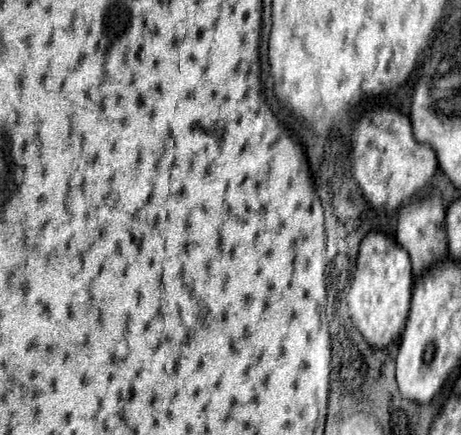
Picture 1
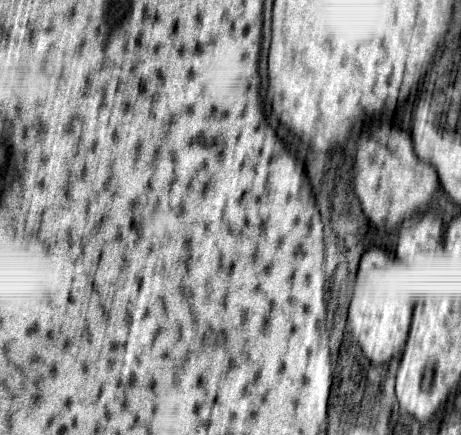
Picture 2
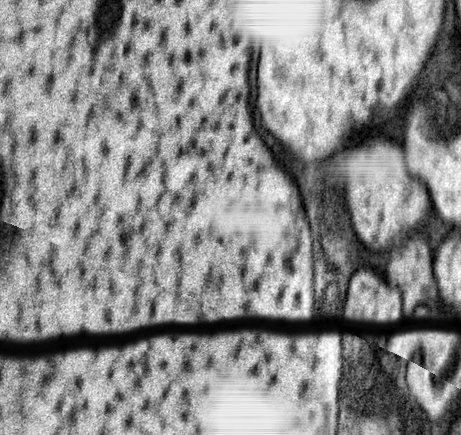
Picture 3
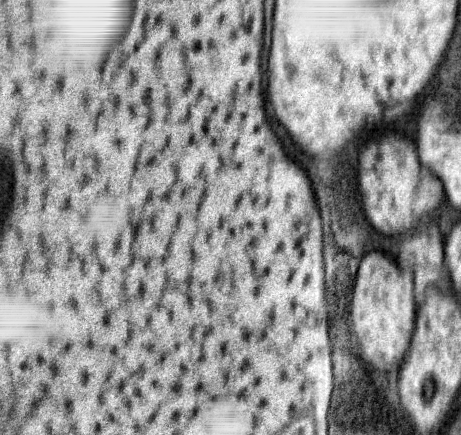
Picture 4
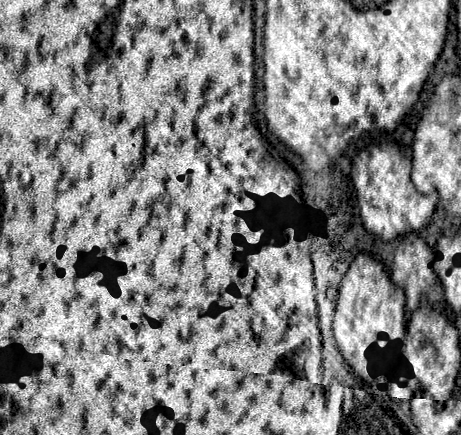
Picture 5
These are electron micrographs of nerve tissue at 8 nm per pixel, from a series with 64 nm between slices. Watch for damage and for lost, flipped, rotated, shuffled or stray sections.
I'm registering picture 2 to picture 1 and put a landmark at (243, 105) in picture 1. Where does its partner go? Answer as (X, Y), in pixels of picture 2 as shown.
(243, 120)

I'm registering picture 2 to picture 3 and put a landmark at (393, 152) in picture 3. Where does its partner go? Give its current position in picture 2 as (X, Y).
(404, 143)

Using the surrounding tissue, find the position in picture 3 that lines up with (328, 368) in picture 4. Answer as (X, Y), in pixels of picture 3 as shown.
(338, 348)

